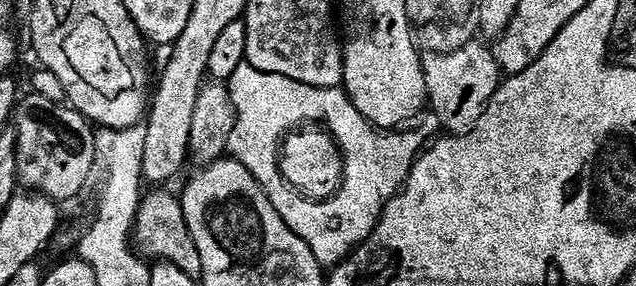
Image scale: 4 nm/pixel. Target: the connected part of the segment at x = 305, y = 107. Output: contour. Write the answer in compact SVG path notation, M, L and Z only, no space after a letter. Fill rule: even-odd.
M248 62L242 63L240 69L236 69L234 76L228 80L228 86L230 95L234 98L234 104L238 110L236 125L232 129L232 137L230 138L229 154L233 156L233 158L239 159L239 161L250 170L256 177L256 181L265 191L270 187L270 167L274 167L274 171L278 171L278 175L283 175L282 211L280 212L280 217L309 245L312 249L312 253L316 257L316 261L320 261L323 268L326 269L337 267L342 260L350 256L351 251L355 250L374 232L382 216L382 210L384 210L384 208L390 204L391 199L402 190L406 178L410 176L410 171L414 168L414 163L417 161L418 156L422 154L427 144L429 144L440 131L438 117L433 113L417 115L417 117L412 120L412 125L407 126L405 129L379 129L362 116L360 109L356 109L356 105L350 100L350 96L346 94L345 90L337 87L313 87L312 85L304 85L300 81L292 81L288 77L280 77L272 73L258 71ZM270 111L274 111L274 127L278 127L278 123L282 123L282 127L286 127L286 123L290 123L290 132L283 137L282 143L278 147L270 147ZM278 111L286 111L286 115L282 115L282 119L278 119Z

